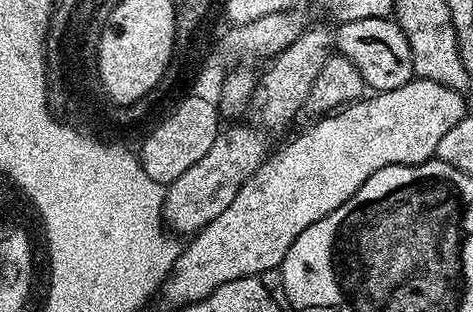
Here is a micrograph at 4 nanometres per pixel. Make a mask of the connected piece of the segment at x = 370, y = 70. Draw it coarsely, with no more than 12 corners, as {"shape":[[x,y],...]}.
{"shape":[[393,18],[341,24],[336,47],[371,92],[415,78]]}

